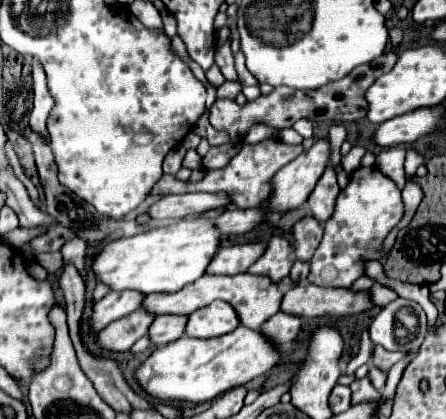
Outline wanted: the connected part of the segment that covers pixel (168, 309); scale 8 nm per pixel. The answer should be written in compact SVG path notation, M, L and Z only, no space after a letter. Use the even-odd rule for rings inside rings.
M240 273L240 275L232 275L232 277L204 275L202 279L196 279L194 283L188 283L186 287L182 287L180 291L174 291L174 293L148 293L142 299L142 307L146 307L146 311L150 311L150 315L164 315L164 313L188 315L190 311L196 311L217 299L222 299L234 307L234 311L238 313L240 325L258 329L266 319L270 319L274 313L280 311L282 295L284 295L282 287L278 287L264 275L250 275L250 273Z

